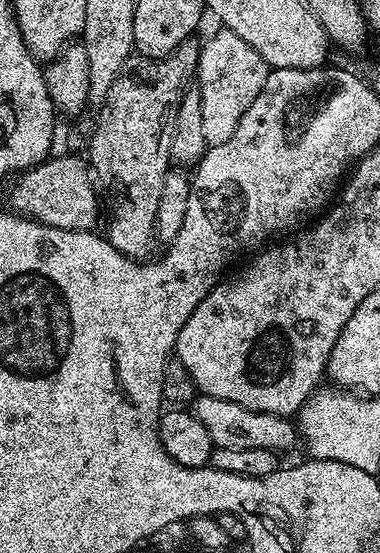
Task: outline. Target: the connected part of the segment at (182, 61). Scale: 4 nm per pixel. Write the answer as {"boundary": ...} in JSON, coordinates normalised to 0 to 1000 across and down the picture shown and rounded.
{"boundary":[[[508,67],[479,74],[432,107],[389,107],[374,98],[353,96],[326,112],[316,137],[300,146],[282,177],[274,179],[263,199],[263,219],[253,239],[232,259],[229,293],[247,311],[250,322],[263,322],[261,336],[284,344],[279,360],[279,396],[284,389],[284,418],[279,430],[300,450],[311,450],[332,465],[361,472],[392,467],[400,439],[411,427],[411,394],[416,392],[416,363],[426,363],[426,327],[447,306],[447,255],[458,248],[458,226],[468,190],[484,166],[497,163],[495,150],[518,141],[526,119],[529,72]]]}

